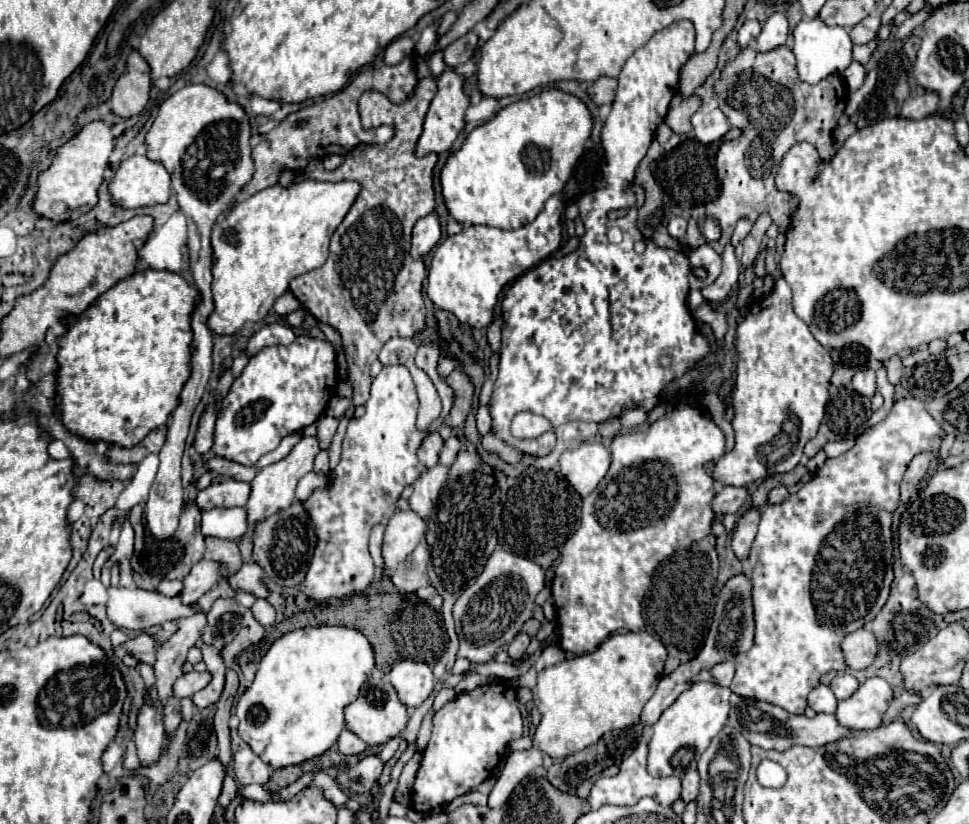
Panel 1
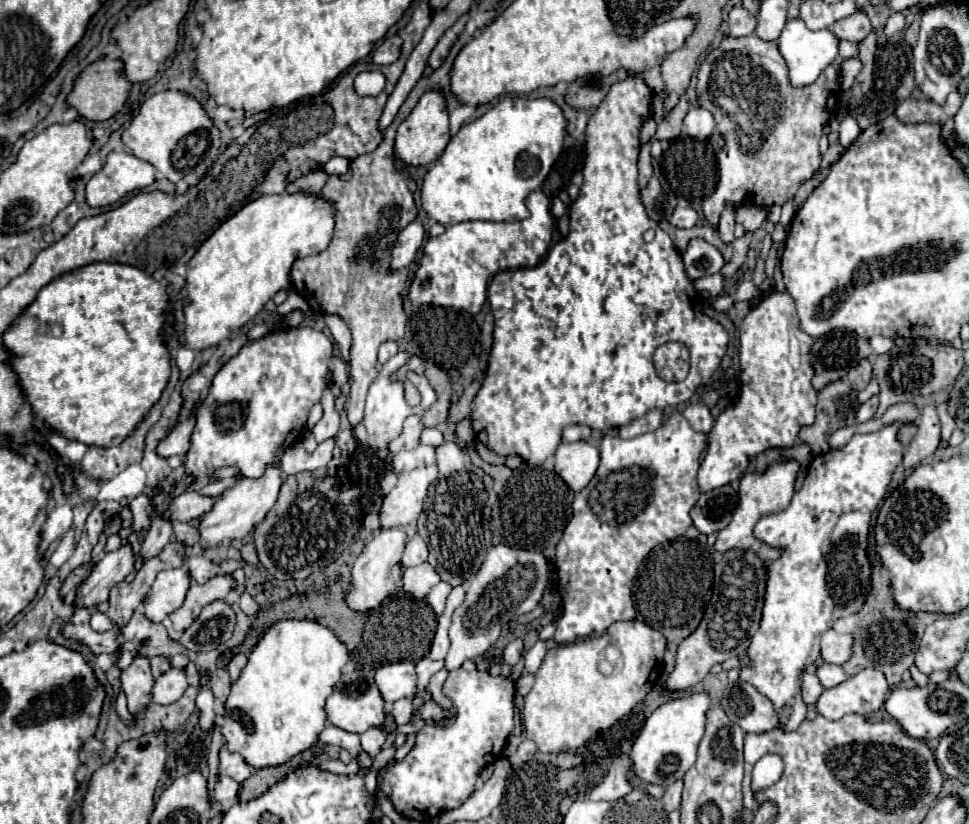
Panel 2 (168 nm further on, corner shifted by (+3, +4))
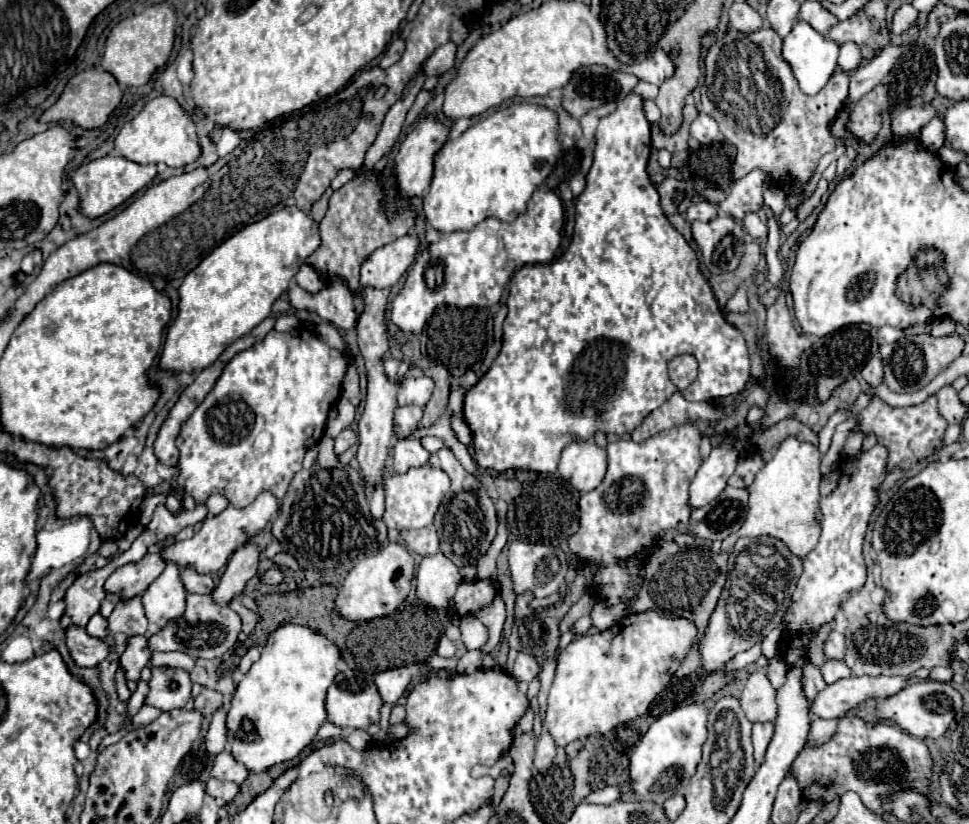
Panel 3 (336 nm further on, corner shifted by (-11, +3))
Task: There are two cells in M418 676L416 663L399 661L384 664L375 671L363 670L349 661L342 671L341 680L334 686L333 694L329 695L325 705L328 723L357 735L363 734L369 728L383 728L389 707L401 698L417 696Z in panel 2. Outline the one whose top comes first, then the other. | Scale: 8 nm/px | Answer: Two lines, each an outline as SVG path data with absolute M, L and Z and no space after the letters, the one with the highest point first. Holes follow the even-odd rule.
M349 661L342 671L341 680L334 686L333 694L329 695L325 705L328 723L357 735L369 728L383 728L389 708L376 684L375 669L363 670Z
M414 662L384 664L376 670L375 680L381 697L389 707L401 698L414 699L417 696L418 676Z

